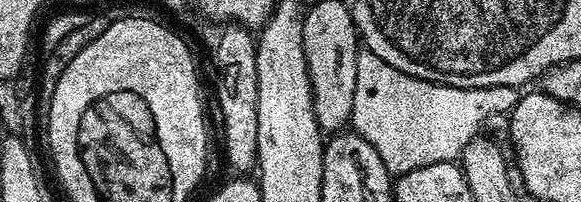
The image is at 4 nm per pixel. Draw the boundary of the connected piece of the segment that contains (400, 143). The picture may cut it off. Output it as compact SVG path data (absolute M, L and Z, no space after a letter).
M362 49L358 52L356 65L356 93L352 97L352 113L349 126L376 153L392 177L412 173L420 165L452 163L461 156L462 150L479 134L482 122L489 115L505 116L518 104L519 92L512 87L449 87L427 79L417 79L392 65L380 61L376 53Z

